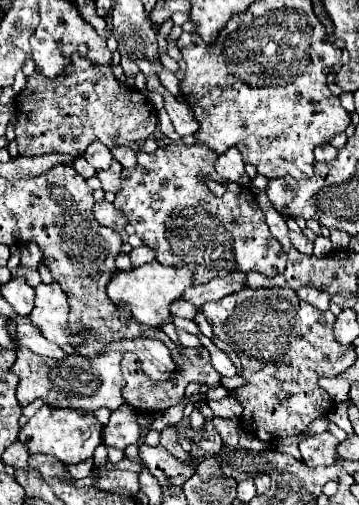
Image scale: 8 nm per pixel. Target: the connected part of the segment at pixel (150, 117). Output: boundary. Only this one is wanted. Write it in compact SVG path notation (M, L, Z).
M78 55L60 79L46 79L40 73L28 77L28 85L16 95L16 141L20 155L44 155L59 149L60 153L83 155L94 141L106 147L130 145L140 147L156 129L158 111L134 87L118 83L110 65L94 67Z

